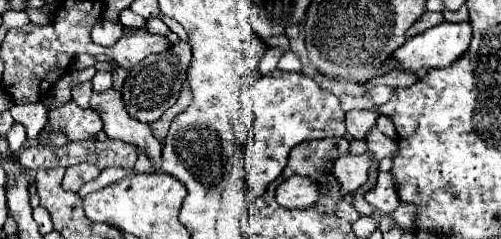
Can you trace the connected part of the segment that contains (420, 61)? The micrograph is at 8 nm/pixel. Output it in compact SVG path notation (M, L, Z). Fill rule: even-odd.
M442 21L440 25L412 37L396 51L398 65L416 73L420 67L446 67L454 63L472 41L470 21L450 23Z

